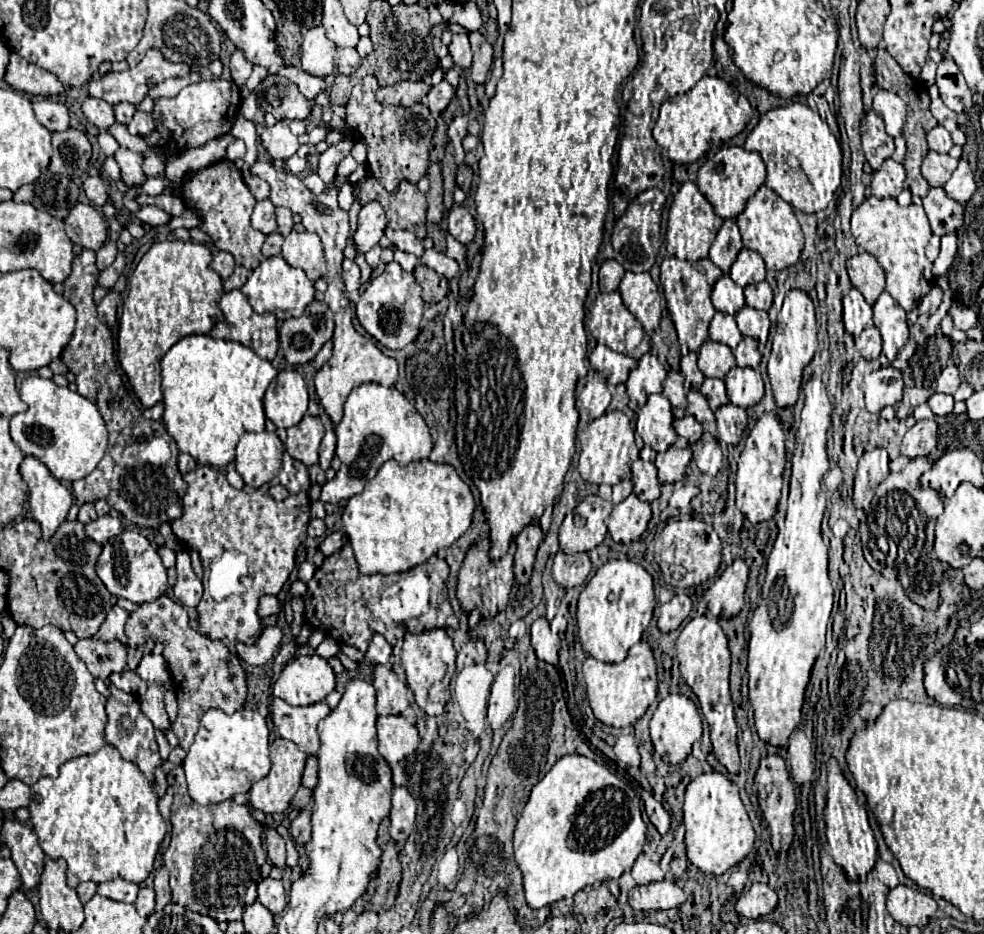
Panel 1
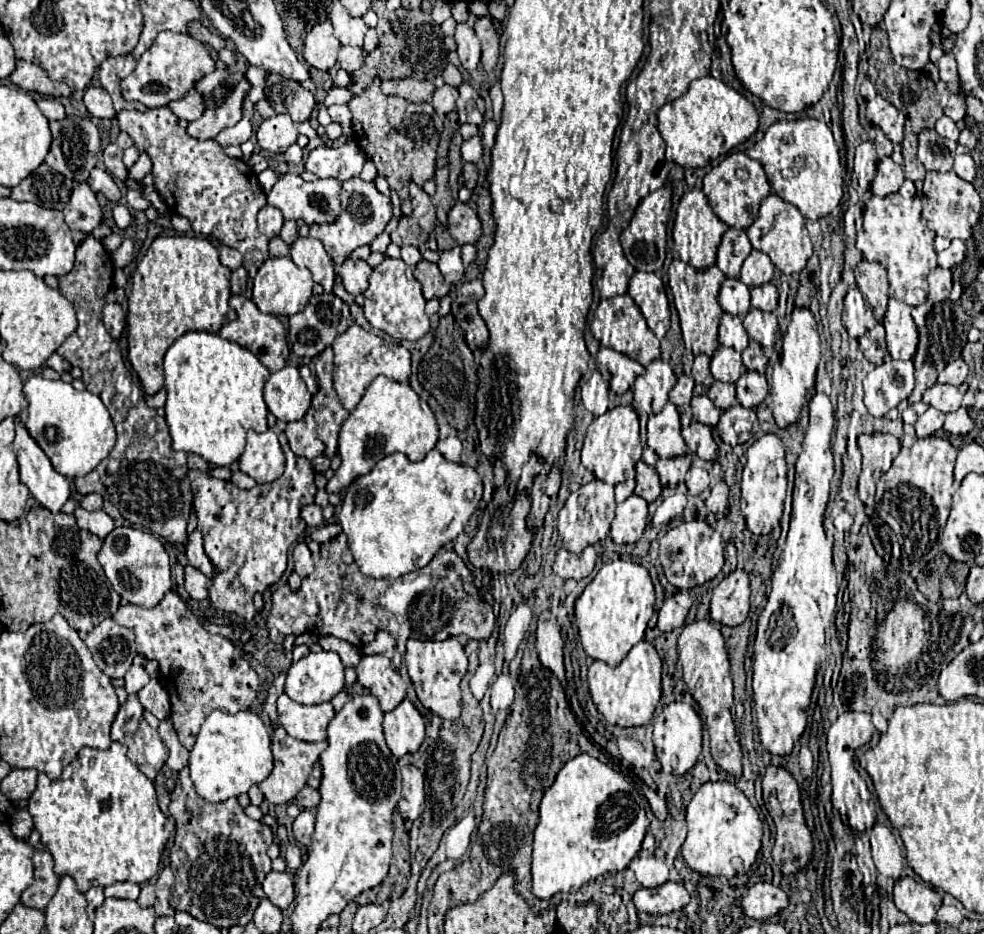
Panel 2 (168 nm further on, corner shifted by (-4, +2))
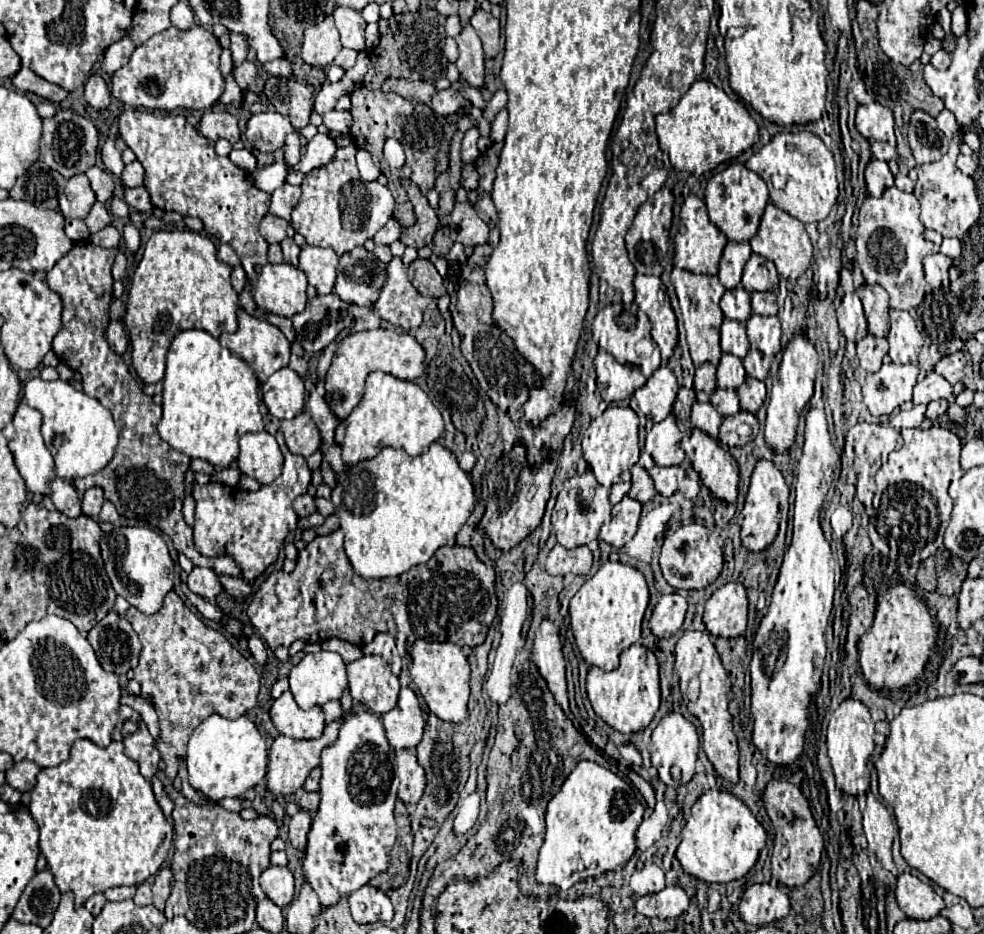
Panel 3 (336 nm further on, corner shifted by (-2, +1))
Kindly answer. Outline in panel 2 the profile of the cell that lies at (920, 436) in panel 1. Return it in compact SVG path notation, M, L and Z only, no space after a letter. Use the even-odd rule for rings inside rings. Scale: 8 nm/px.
M928 408L914 424L916 428L916 438L928 438L932 434L936 434L944 424L944 414L936 408Z

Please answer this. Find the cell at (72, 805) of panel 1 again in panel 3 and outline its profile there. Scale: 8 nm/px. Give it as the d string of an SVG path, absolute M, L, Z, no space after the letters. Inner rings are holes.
M90 739L74 741L68 761L38 773L38 783L32 789L28 807L40 827L40 851L54 875L54 883L60 893L72 891L78 907L86 903L88 895L92 897L112 887L144 883L158 873L172 847L174 829L156 803L152 785L140 775L138 763L124 753L124 745L118 741L112 741L108 747L98 747Z

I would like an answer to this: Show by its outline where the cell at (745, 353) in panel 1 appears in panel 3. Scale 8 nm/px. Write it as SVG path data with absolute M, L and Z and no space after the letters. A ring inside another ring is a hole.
M752 347L748 355L744 357L744 367L746 367L748 377L764 381L770 373L770 357L766 357L764 353L758 353L758 349Z

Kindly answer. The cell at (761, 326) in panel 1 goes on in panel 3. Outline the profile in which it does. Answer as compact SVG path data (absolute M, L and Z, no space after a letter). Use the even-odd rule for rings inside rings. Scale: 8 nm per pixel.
M752 315L746 321L748 329L748 339L750 345L762 351L764 355L774 357L780 351L780 321L778 317L762 317L762 315Z

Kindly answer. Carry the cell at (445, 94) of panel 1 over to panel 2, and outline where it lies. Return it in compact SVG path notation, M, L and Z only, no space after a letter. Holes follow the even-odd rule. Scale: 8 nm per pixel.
M444 84L442 88L438 88L438 90L434 92L434 96L432 96L432 106L434 106L434 110L438 112L438 116L444 118L448 112L456 110L456 100L458 100L458 88Z

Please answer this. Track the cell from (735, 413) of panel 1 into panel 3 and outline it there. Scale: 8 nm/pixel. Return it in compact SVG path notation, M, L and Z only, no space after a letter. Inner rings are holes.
M740 411L722 421L718 439L724 447L744 447L746 443L754 441L756 435L758 435L758 419L752 413Z

